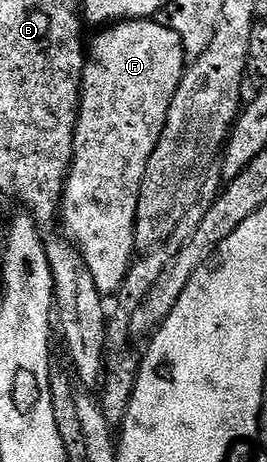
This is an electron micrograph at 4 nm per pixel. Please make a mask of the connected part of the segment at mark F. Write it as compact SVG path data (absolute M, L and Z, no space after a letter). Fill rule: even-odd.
M131 18L121 22L111 23L103 27L102 32L94 40L94 49L91 47L88 52L86 69L82 72L82 94L80 97L80 107L78 109L78 126L74 133L74 162L70 170L70 175L66 182L64 193L64 207L60 212L60 220L66 223L68 231L74 235L73 243L79 252L82 253L82 261L88 266L92 278L96 282L99 292L109 294L117 293L126 280L126 275L130 265L136 256L136 245L134 243L134 223L138 221L138 199L142 189L142 179L148 166L148 158L152 158L152 150L160 142L160 134L166 125L168 110L172 106L172 98L182 81L182 73L188 67L188 57L180 42L180 34L176 34L164 22L159 22L154 18Z

